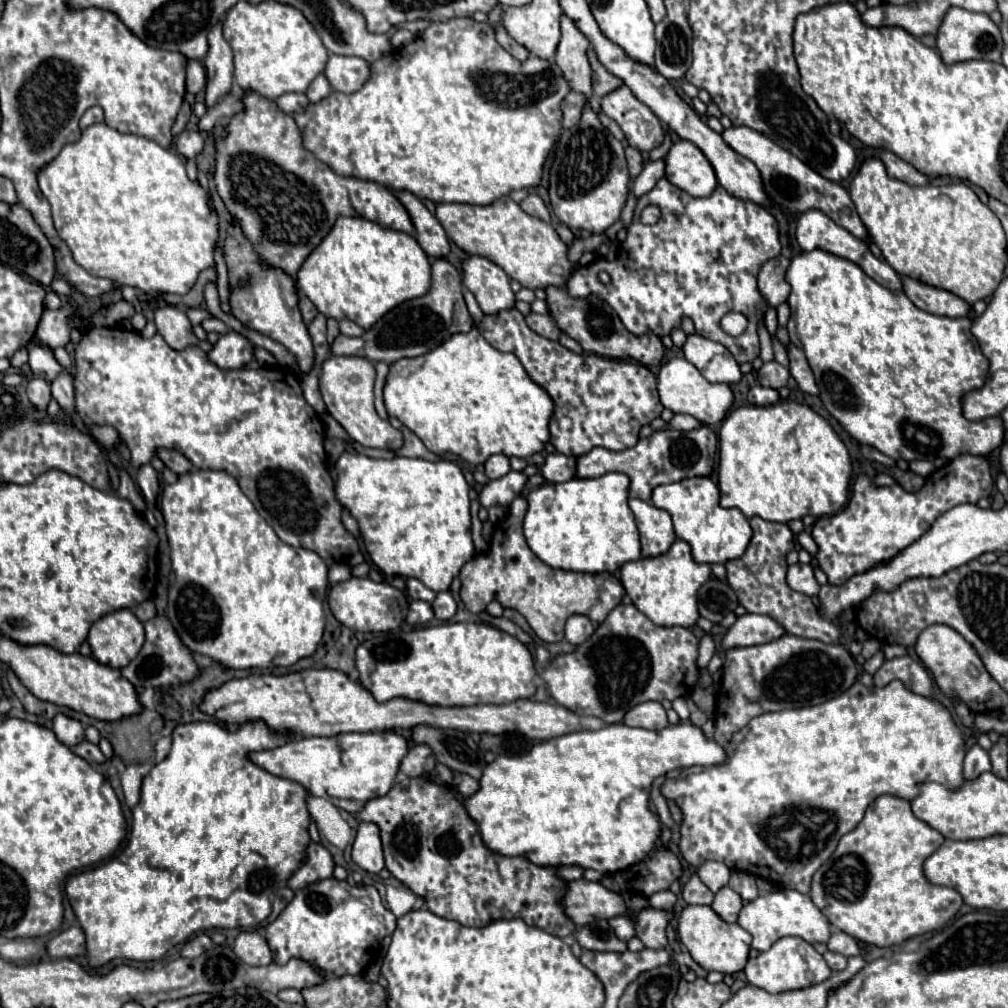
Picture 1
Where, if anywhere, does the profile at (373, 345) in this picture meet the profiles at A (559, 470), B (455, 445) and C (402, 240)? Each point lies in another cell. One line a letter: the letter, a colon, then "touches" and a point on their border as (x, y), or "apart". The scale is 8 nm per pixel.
A: apart
B: touches (433, 348)
C: touches (405, 300)

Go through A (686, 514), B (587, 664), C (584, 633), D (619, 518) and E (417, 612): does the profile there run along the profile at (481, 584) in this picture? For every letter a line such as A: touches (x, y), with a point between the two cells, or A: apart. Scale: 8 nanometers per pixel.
A: apart
B: touches (608, 613)
C: touches (573, 615)
D: touches (547, 563)
E: apart

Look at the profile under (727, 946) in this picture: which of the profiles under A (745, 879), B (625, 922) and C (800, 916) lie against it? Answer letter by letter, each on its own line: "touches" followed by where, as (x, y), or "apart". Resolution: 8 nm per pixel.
A: apart
B: apart
C: touches (746, 931)

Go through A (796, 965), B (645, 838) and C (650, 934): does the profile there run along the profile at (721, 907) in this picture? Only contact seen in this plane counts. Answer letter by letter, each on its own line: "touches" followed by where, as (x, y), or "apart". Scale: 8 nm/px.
A: apart
B: apart
C: apart

